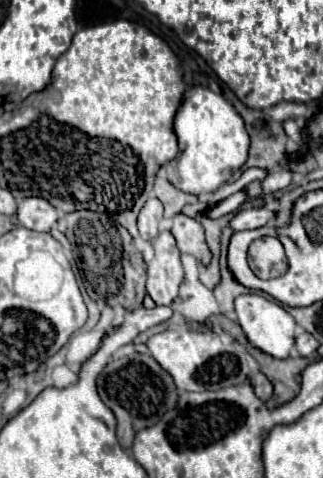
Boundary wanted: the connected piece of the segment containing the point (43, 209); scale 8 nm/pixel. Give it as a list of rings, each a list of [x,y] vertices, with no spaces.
[[[28,197],[18,203],[18,221],[22,227],[32,231],[50,233],[50,229],[58,223],[58,211],[46,201],[38,197]]]

